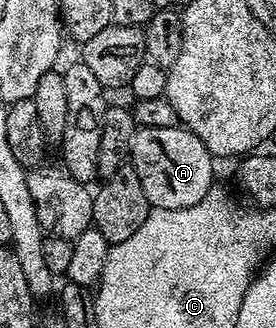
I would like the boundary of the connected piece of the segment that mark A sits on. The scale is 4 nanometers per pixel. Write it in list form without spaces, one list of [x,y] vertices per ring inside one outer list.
[[[138,128],[130,143],[129,167],[134,169],[151,209],[180,210],[196,206],[215,187],[215,157],[187,128]]]

